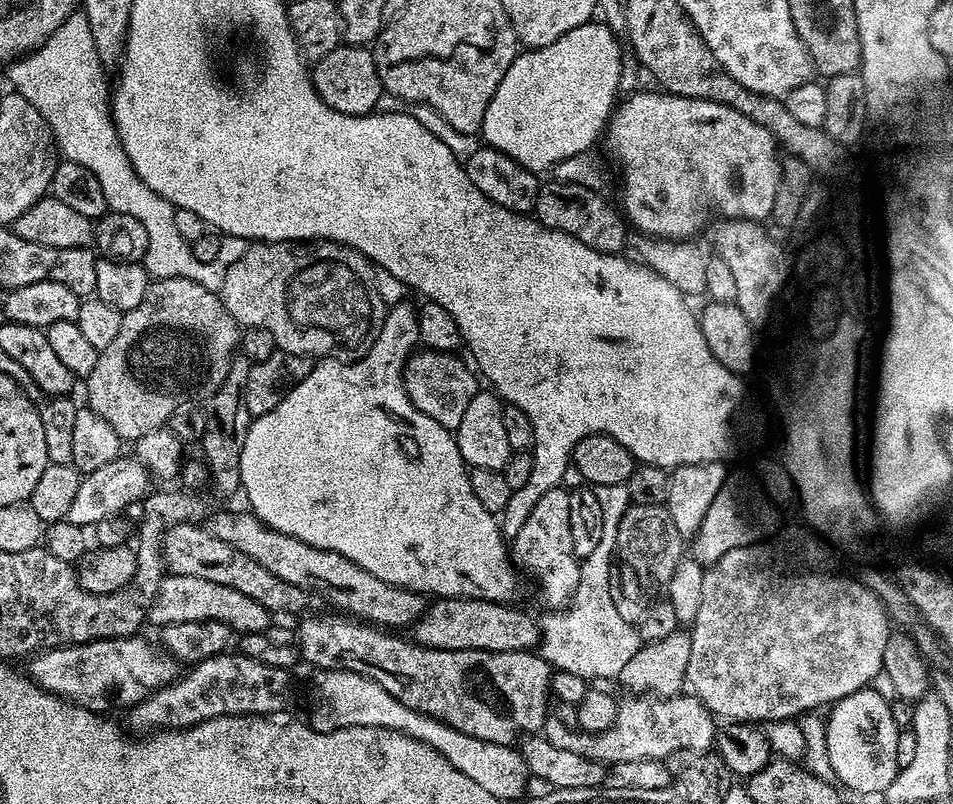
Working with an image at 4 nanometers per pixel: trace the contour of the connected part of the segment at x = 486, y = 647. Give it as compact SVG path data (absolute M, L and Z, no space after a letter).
M436 598L431 601L430 607L420 615L420 619L415 624L411 625L410 636L415 643L421 644L423 648L437 648L438 650L480 650L488 652L498 651L524 651L535 649L540 643L539 625L534 619L531 620L524 612L519 612L518 609L512 608L516 606L509 606L507 603L495 604L489 600L461 600L459 598Z

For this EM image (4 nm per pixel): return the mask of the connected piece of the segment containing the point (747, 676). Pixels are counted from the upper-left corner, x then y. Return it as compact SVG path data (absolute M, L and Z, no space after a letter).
M807 535L800 536L797 540L788 540L785 544L747 544L738 550L730 550L730 554L722 554L718 562L704 568L702 598L698 598L697 618L690 628L690 662L686 665L684 682L687 691L695 696L713 717L720 719L721 716L721 721L771 722L800 718L803 712L808 712L811 708L820 708L823 704L831 706L850 694L865 691L873 683L875 676L884 670L884 651L890 635L890 621L886 610L880 604L880 600L865 588L859 579L851 580L846 573L835 572L823 546L819 544L821 541L815 535Z

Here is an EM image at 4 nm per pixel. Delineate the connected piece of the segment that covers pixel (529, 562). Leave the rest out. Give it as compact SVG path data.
M563 487L546 490L542 498L530 510L530 518L522 525L522 530L511 537L510 559L517 569L528 571L530 579L536 583L536 592L548 610L562 609L571 600L578 584L580 561L574 554L574 542L570 539L570 500Z

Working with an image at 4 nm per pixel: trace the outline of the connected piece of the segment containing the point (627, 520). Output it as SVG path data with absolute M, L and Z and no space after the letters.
M629 503L618 522L616 550L619 563L632 571L645 593L663 593L668 587L673 568L685 555L686 540L678 534L678 530L674 530L674 522L668 517L667 507Z

